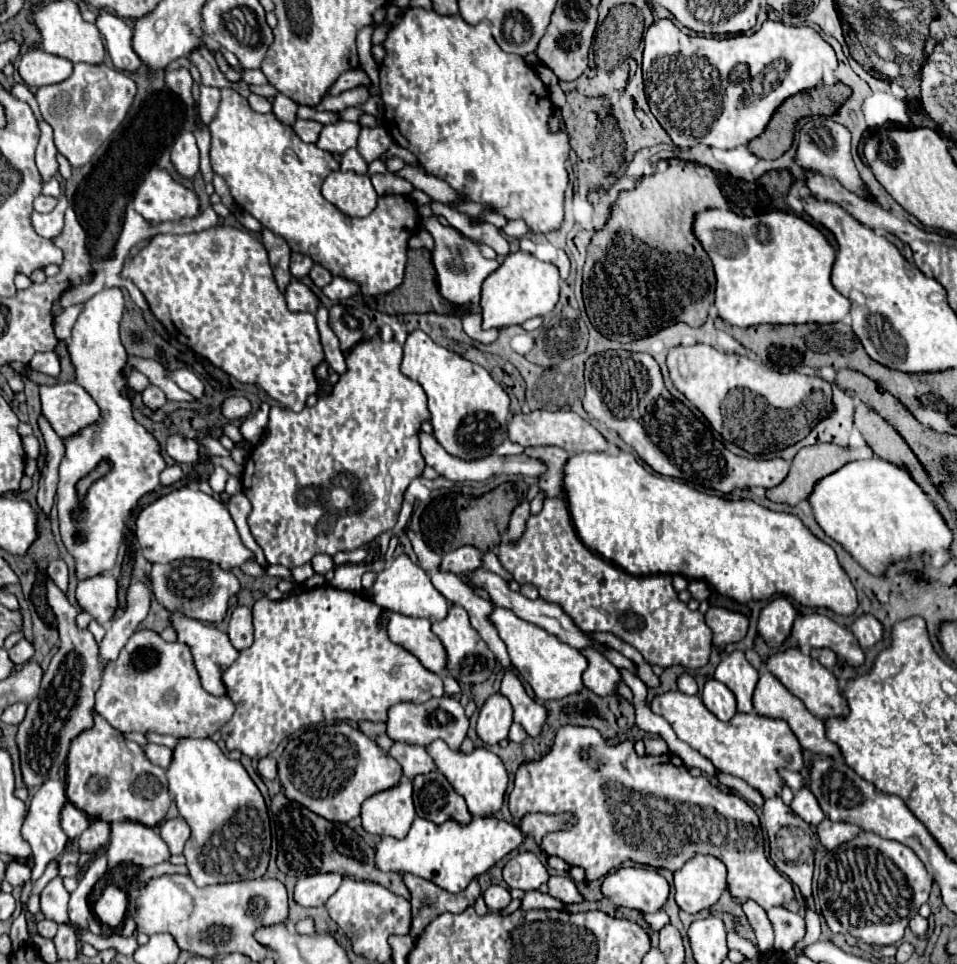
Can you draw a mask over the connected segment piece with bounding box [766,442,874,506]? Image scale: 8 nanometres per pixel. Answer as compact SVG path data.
M818 444L818 446L806 446L806 448L800 448L798 454L794 456L792 464L790 464L790 472L788 476L782 480L782 484L774 486L774 488L768 488L766 490L766 496L772 500L772 502L782 502L782 504L790 504L790 506L796 506L800 500L808 498L808 494L812 492L812 486L816 480L820 480L822 476L838 470L840 466L844 466L846 462L852 462L852 460L860 460L860 458L872 458L872 450L868 446L864 448L846 448L842 450L842 446L834 446L834 444Z

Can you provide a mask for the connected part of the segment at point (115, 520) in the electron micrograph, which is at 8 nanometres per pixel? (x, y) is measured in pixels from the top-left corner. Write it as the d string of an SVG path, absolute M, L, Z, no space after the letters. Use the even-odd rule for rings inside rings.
M120 288L100 290L84 304L68 340L68 352L76 372L74 382L78 382L100 408L100 418L94 426L86 426L86 430L74 434L74 438L64 438L66 456L60 464L60 484L56 492L60 536L64 548L76 562L78 580L114 568L130 512L137 508L144 494L160 486L160 472L166 468L158 440L132 418L132 404L120 392L126 386L124 366L128 360L118 336L122 308L124 298ZM86 476L94 478L94 482L86 492L80 492L78 484Z

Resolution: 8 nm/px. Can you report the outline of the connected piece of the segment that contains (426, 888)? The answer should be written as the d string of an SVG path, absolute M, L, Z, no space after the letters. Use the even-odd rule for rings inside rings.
M406 874L404 884L408 886L408 890L412 894L412 900L410 900L412 930L410 930L410 934L416 938L434 920L434 912L436 912L436 916L440 916L442 912L456 912L456 914L464 912L466 908L474 906L474 902L478 900L478 894L482 894L482 892L478 892L476 880L472 880L468 884L468 888L458 894L450 894L450 892L442 890L440 886L434 888L434 882L428 882L414 874Z

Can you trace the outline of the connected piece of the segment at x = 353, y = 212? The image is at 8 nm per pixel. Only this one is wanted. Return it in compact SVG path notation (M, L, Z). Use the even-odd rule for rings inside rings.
M336 172L330 174L322 184L324 198L336 206L346 216L368 216L376 208L376 190L370 182L370 176L354 172Z

